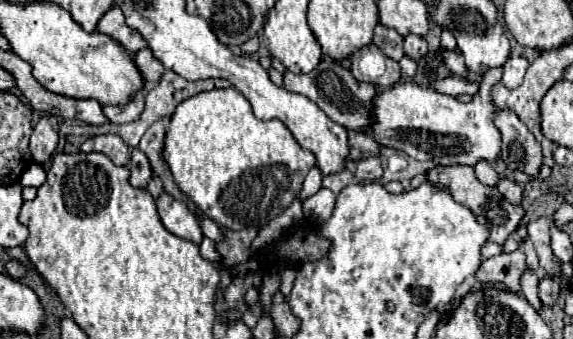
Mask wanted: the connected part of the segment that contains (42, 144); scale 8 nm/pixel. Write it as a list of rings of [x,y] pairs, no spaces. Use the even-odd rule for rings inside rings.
[[[49,115],[41,117],[41,121],[33,127],[33,137],[29,143],[29,151],[37,163],[47,163],[59,141],[59,117]]]

